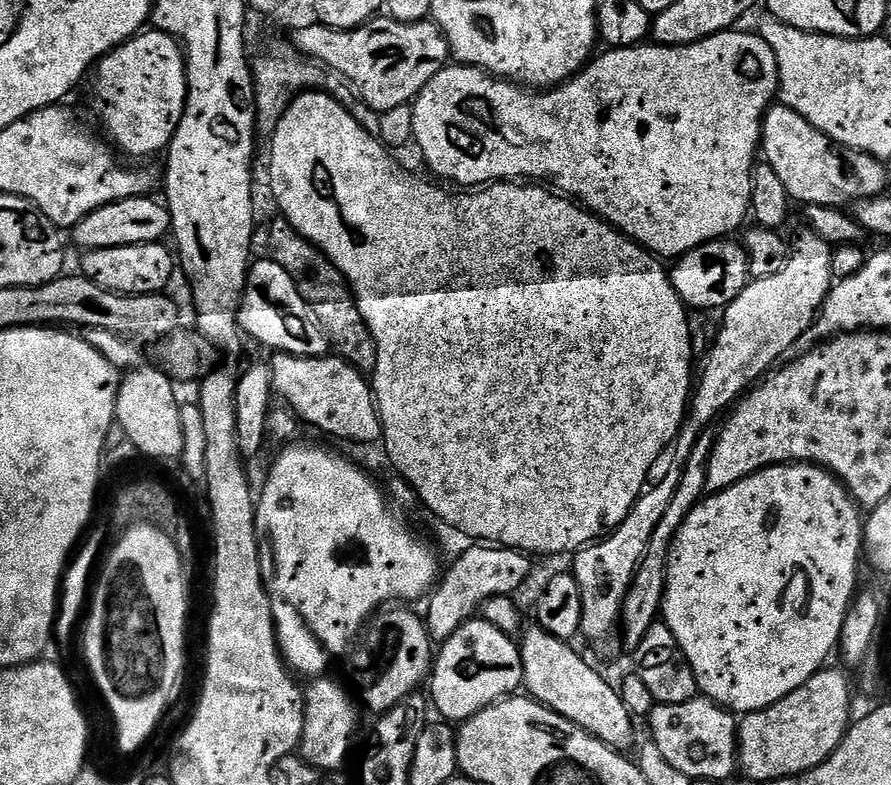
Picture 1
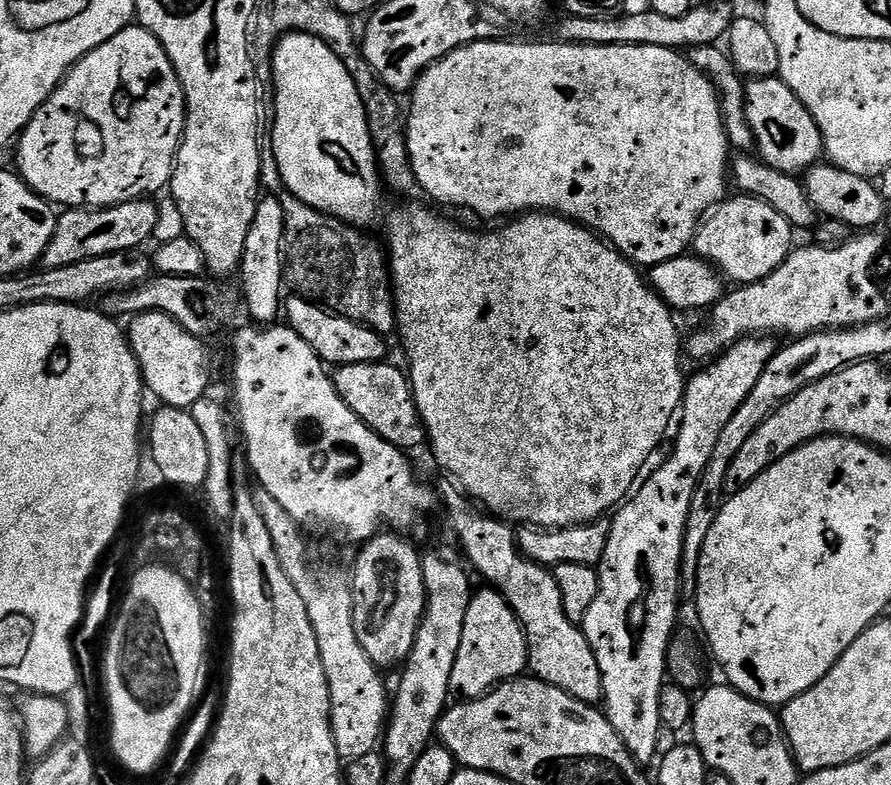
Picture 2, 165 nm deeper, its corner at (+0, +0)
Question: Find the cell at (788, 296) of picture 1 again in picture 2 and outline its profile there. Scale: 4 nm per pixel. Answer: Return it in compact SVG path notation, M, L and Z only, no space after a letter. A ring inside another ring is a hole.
M742 339L723 354L717 355L709 363L713 363L709 368L702 369L693 380L691 377L687 381L682 415L678 420L680 433L676 436L676 445L673 446L668 461L648 481L645 479L635 489L631 499L610 520L606 550L598 565L600 573L598 598L594 598L594 606L590 606L582 627L594 650L594 658L598 658L600 673L604 675L603 711L608 717L610 726L614 726L618 738L622 738L628 753L641 766L648 766L652 759L653 763L661 751L660 695L668 671L668 643L678 628L676 607L680 604L680 588L682 589L680 567L684 535L690 518L690 504L698 482L710 462L710 454L714 454L714 446L718 446L718 438L722 430L726 430L726 422L730 422L730 418L738 414L738 406L746 402L750 390L754 390L758 378L762 378L762 370L766 370L770 358L778 350L778 344L772 340L775 339Z

